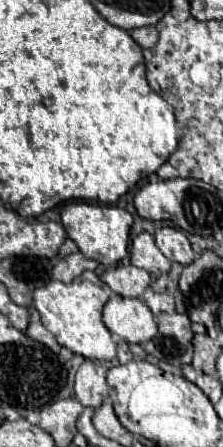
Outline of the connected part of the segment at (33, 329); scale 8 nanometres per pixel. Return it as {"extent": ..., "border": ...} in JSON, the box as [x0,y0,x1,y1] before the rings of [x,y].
{"extent":[25,308,61,354],"border":[[[29,308],[29,312],[31,312],[31,322],[29,322],[25,334],[27,334],[29,338],[35,338],[37,342],[43,342],[43,344],[49,346],[55,354],[59,354],[59,348],[61,348],[61,346],[57,344],[55,336],[41,324],[41,320],[39,320],[39,312],[37,312],[35,308]]]}

